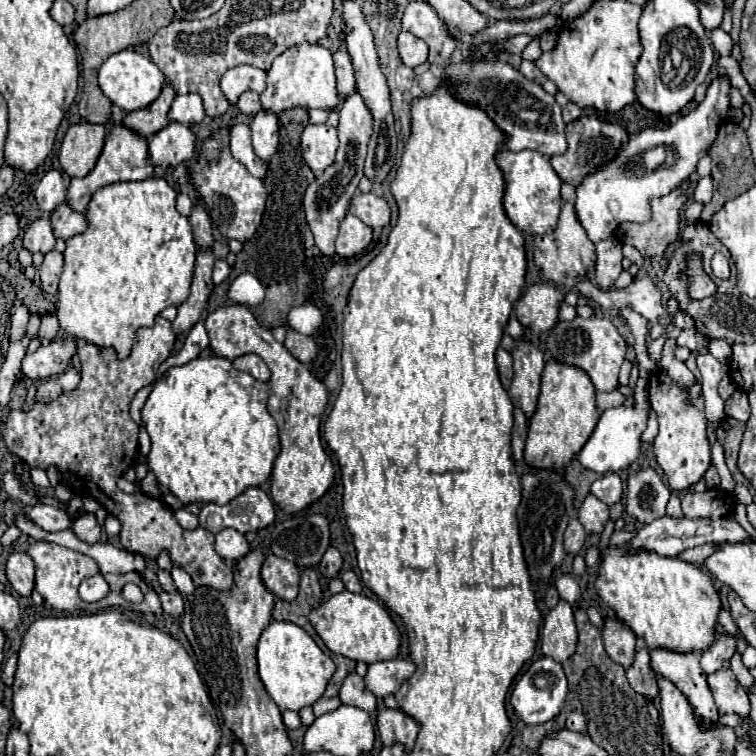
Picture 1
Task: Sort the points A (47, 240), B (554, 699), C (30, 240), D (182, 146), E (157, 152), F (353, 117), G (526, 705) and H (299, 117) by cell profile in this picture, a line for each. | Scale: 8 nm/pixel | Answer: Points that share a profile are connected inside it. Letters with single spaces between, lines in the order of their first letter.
A C
B G
D E
F
H

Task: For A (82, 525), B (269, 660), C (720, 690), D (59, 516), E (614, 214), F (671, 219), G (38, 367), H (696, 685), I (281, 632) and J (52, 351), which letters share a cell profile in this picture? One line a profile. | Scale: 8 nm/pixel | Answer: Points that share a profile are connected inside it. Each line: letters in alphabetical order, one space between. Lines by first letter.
A
B I
C
D
E
F
G J
H

